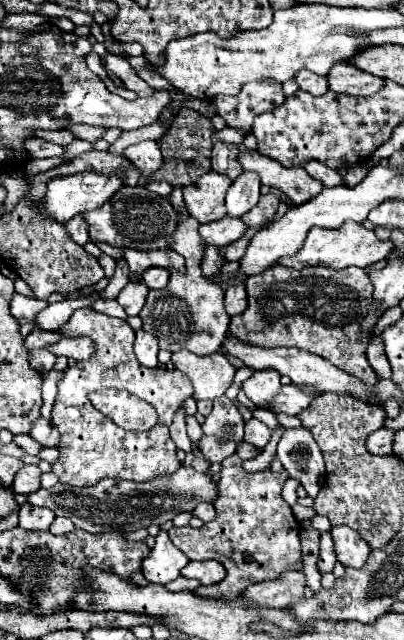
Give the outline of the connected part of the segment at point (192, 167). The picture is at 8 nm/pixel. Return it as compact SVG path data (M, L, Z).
M182 108L174 116L174 120L170 124L170 130L160 140L160 150L162 150L162 156L164 156L164 164L148 180L166 180L172 186L186 186L186 184L192 184L194 180L198 180L202 176L202 172L210 172L210 150L212 150L210 136L212 134L214 134L214 130L212 130L212 124L206 116L202 116L196 110Z

